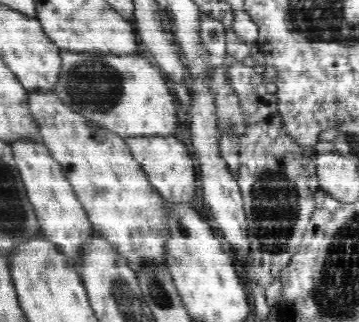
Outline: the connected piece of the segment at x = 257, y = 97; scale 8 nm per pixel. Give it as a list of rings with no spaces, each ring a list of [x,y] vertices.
[[[237,61],[228,66],[226,74],[239,97],[239,104],[243,107],[243,119],[247,123],[247,128],[239,138],[237,170],[237,181],[249,222],[249,256],[253,258],[247,270],[251,280],[268,289],[273,280],[279,278],[279,272],[291,262],[291,256],[299,250],[303,232],[307,230],[307,224],[315,212],[315,200],[311,200],[311,192],[315,193],[315,188],[320,189],[319,177],[315,171],[317,153],[313,148],[299,148],[299,144],[295,144],[291,136],[287,135],[283,128],[283,119],[277,110],[275,93],[267,91],[264,77],[253,71],[253,67]]]

